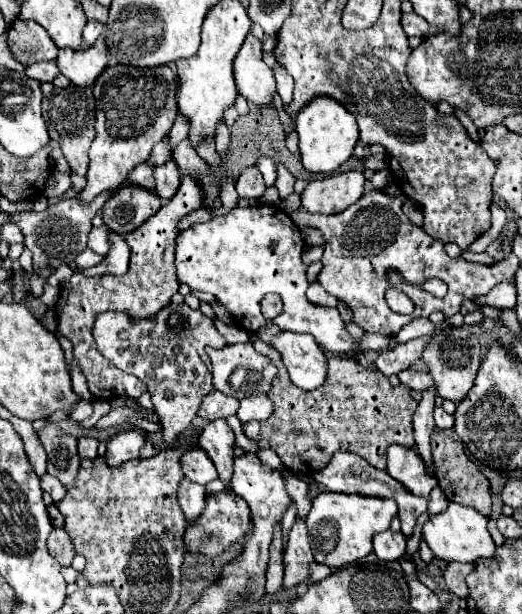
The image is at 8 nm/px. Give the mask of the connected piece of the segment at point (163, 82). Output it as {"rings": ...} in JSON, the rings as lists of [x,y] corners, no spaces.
{"rings":[[[111,65],[105,67],[105,71],[95,79],[93,85],[93,95],[97,103],[97,123],[95,131],[97,137],[91,143],[89,149],[89,171],[87,171],[87,185],[81,191],[81,201],[93,201],[99,193],[115,189],[131,169],[135,169],[139,163],[147,161],[151,149],[155,143],[159,143],[169,129],[173,127],[173,121],[177,119],[177,85],[175,85],[175,73],[169,65],[161,65],[155,69],[139,69],[139,67],[129,67],[129,65]]]}

